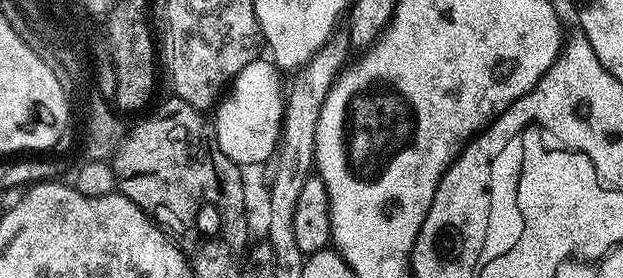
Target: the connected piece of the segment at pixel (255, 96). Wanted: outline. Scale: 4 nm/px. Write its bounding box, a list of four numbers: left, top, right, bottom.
[215,58,283,166]

